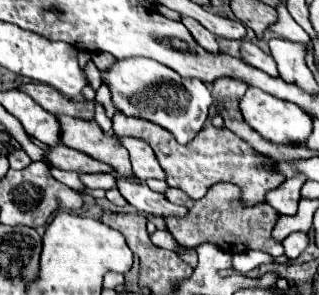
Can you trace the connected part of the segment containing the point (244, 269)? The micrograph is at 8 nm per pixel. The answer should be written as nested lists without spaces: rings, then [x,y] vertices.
[[[246,250],[240,254],[234,254],[234,270],[240,274],[248,274],[250,270],[268,264],[272,260],[272,256],[268,256],[266,252],[256,252],[256,250]]]

